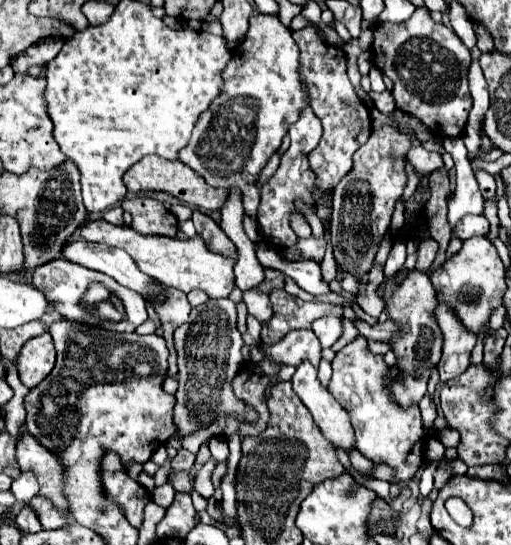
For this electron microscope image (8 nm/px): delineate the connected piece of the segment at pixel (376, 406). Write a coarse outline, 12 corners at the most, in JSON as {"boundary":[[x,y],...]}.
{"boundary":[[357,336],[331,362],[329,392],[355,448],[415,476],[427,438],[417,406],[399,410],[387,364]]}

